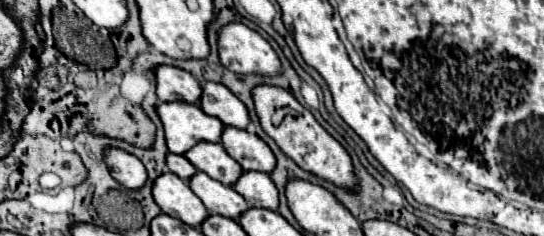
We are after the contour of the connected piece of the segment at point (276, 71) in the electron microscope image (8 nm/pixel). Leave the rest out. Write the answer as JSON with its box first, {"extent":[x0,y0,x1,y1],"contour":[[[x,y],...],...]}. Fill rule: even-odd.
{"extent":[219,23,283,77],"contour":[[[229,23],[229,25],[225,25],[225,27],[219,31],[219,57],[221,57],[221,63],[223,63],[229,71],[239,73],[239,75],[255,73],[255,75],[275,77],[275,75],[281,75],[281,73],[283,73],[281,61],[279,61],[279,57],[277,57],[275,49],[269,45],[269,41],[263,39],[257,31],[245,27],[243,23]]]}

